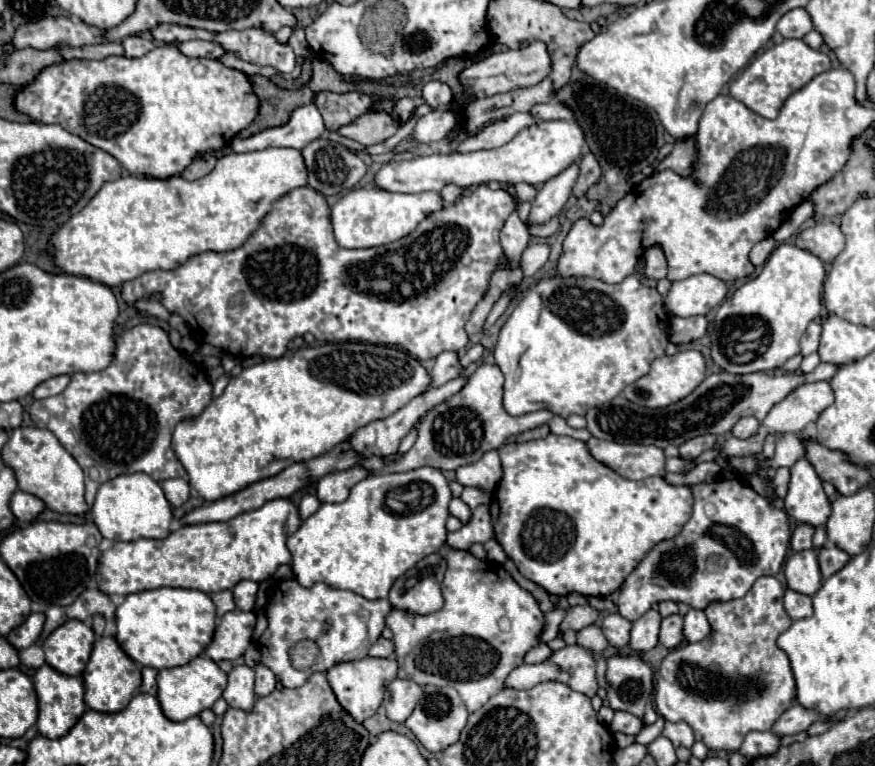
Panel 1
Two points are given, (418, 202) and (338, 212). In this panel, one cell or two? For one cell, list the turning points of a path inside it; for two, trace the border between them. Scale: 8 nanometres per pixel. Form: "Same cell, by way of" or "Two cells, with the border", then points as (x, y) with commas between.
Same cell, by way of (394, 207), (375, 198), (343, 207)

